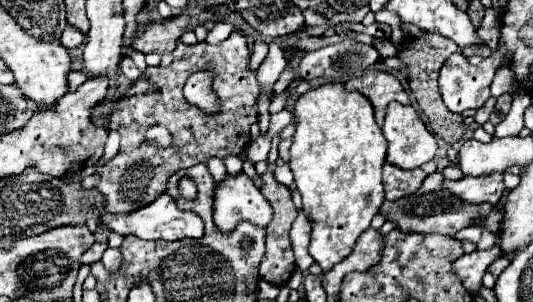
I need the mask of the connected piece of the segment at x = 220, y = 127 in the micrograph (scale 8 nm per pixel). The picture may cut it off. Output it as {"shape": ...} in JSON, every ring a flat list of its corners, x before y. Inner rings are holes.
{"shape":[[232,31,232,35,218,45,210,45,206,41,184,45,178,41,172,53,174,61,168,67,150,67,110,111,110,129,116,129,122,135,118,155,98,169,102,177,98,191,106,197,106,211,110,213,130,213,148,205,160,193,164,193,166,181,180,169,206,163,208,157,222,159,226,155,238,155,250,141,250,125,258,121,254,103,260,87,254,71,248,69,248,41,240,31],[200,69,216,71,212,89,222,103,218,113,204,113,196,105,190,105,182,95,186,79],[152,85,156,85,160,93,154,93],[150,125,168,125,172,145,166,149,156,149,144,143,144,131]]}

